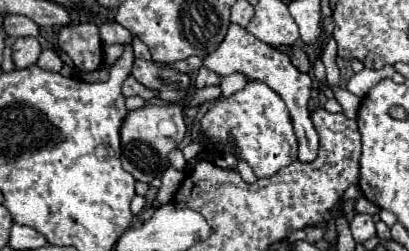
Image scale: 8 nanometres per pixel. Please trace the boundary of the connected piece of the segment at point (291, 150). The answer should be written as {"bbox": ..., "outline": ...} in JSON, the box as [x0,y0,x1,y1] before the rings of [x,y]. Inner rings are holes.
{"bbox":[199,81,297,177],"outline":[[[249,81],[245,89],[233,93],[231,97],[219,97],[199,123],[199,135],[203,141],[223,145],[227,153],[247,161],[257,177],[275,175],[285,165],[297,161],[297,137],[291,125],[289,109],[263,81]],[[229,137],[233,137],[233,143]]]}

